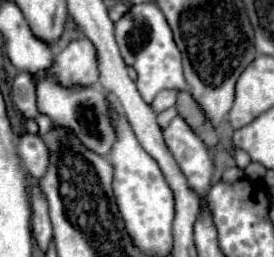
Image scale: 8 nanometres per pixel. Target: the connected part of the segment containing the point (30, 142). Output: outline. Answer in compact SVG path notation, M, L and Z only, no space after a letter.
M31 133L21 135L17 143L17 153L27 169L29 175L41 179L49 167L49 149L41 137L35 137Z

